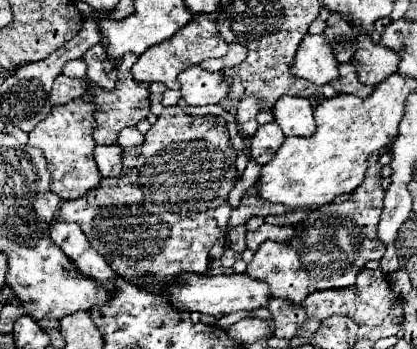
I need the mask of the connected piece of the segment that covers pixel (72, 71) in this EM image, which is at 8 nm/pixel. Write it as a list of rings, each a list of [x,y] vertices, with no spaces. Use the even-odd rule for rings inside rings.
[[[72,59],[64,65],[62,73],[68,77],[86,77],[86,69],[88,69],[88,65],[84,59]]]

